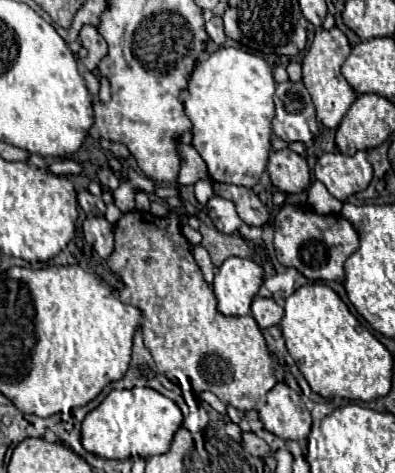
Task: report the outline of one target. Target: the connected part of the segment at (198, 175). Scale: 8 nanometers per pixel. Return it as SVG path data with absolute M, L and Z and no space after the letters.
M180 145L178 151L182 157L182 167L180 167L180 177L178 177L180 187L194 185L196 181L210 177L204 159L198 155L198 151L192 145Z

